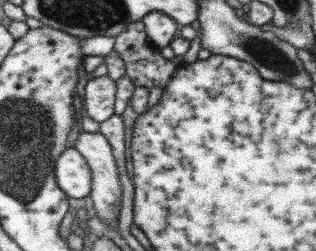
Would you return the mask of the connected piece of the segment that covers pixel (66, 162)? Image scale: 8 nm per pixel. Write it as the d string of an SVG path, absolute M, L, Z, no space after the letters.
M74 147L58 156L54 168L56 182L69 198L86 198L92 190L92 173L86 159Z

